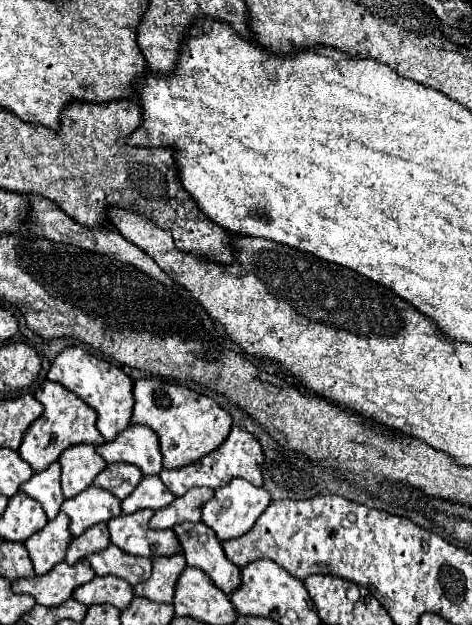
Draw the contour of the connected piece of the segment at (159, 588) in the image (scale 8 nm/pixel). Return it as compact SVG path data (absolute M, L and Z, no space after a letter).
M177 553L173 557L157 557L153 561L153 575L133 589L135 595L155 603L173 603L175 585L185 567L187 563L183 553Z

